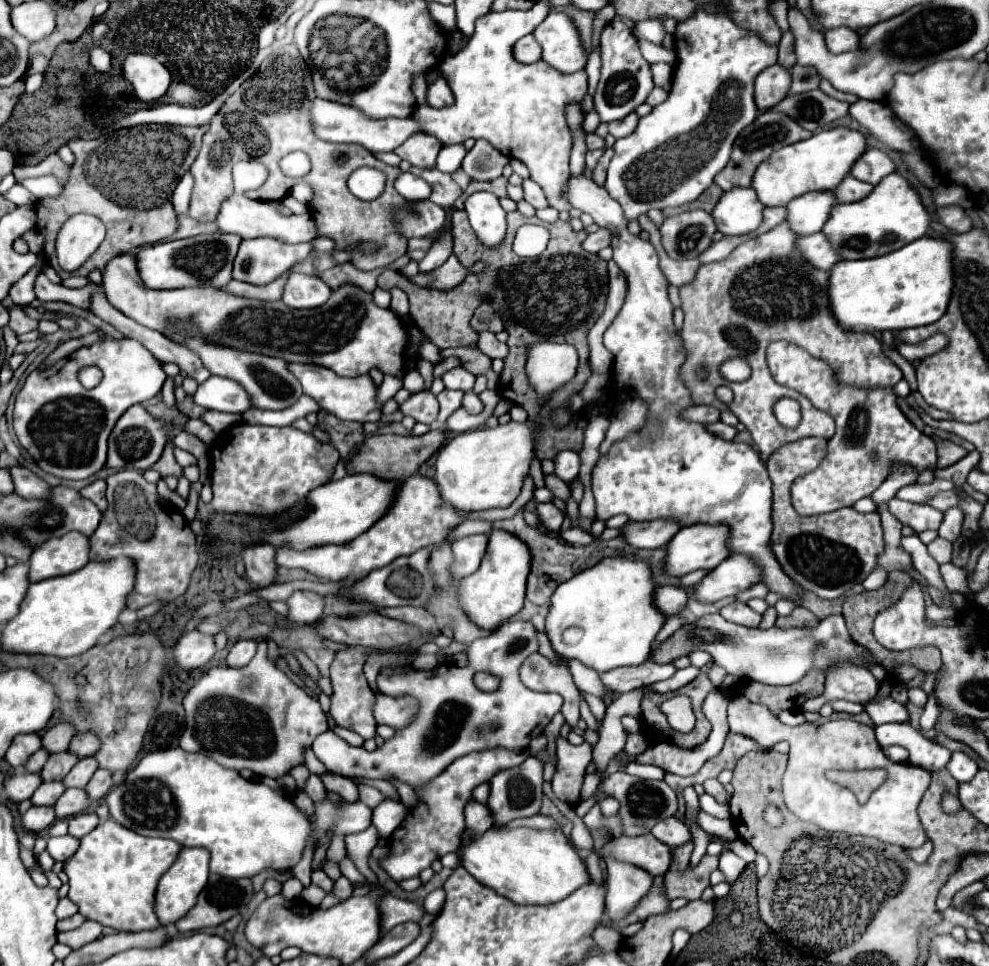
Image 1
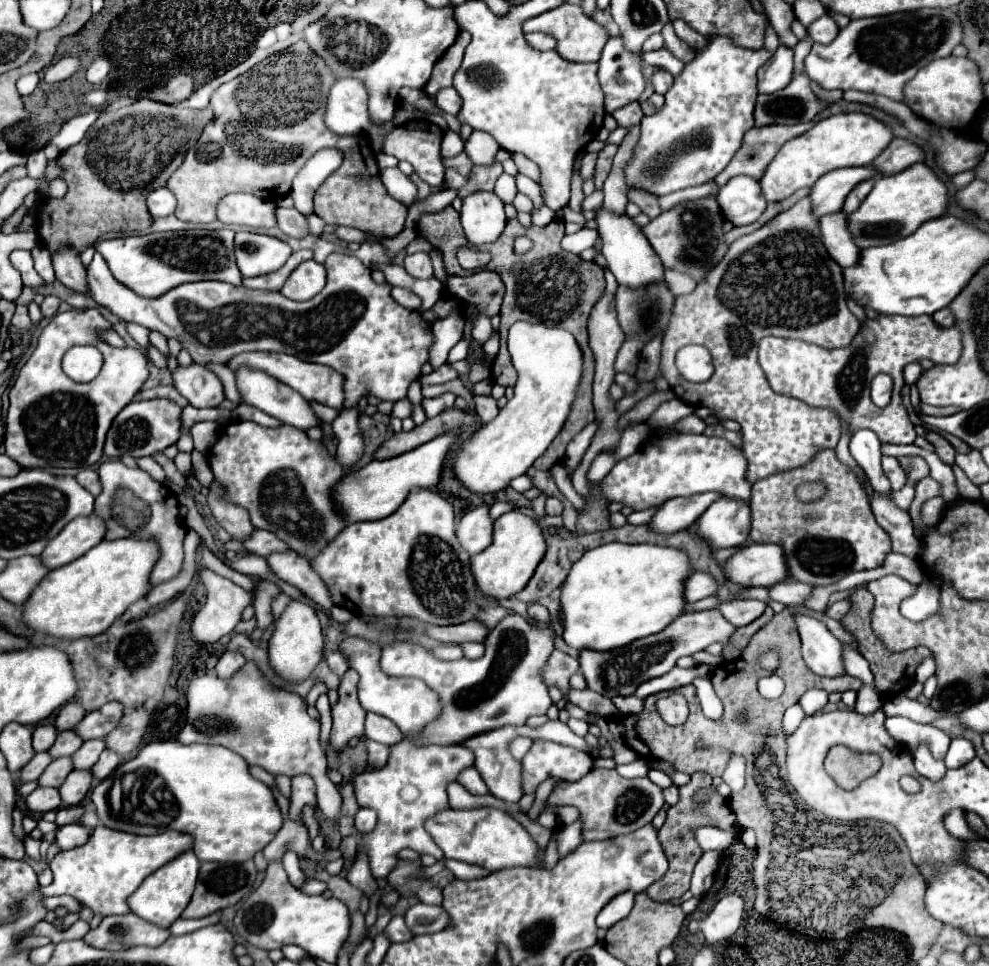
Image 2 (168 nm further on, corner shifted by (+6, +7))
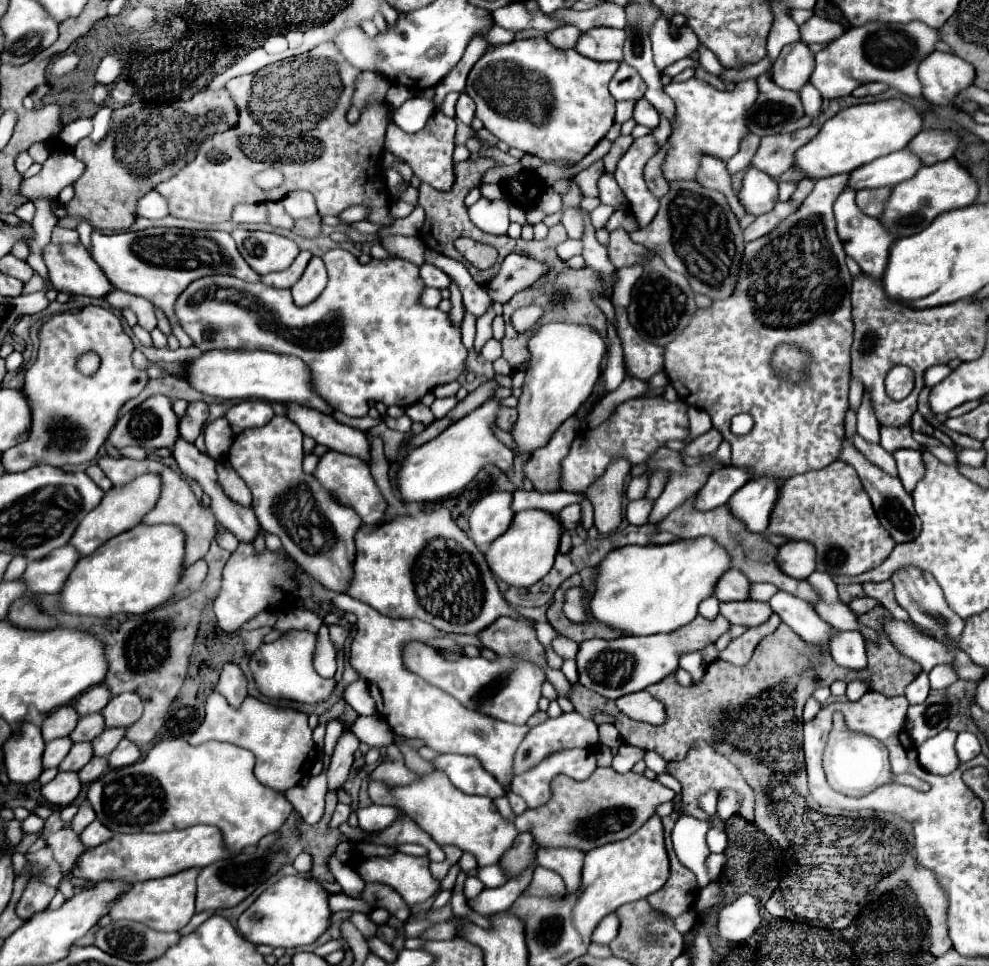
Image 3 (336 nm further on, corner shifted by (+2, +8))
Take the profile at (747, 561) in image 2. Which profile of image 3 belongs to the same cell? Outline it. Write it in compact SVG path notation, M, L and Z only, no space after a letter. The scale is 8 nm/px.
M788 541L778 547L780 569L796 579L806 579L816 571L816 547L810 541Z

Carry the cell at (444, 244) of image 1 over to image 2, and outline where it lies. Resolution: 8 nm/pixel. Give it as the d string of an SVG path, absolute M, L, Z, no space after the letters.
M418 252L418 254L406 256L404 258L404 268L414 278L432 278L432 274L434 274L432 272L430 254L426 254L426 252Z

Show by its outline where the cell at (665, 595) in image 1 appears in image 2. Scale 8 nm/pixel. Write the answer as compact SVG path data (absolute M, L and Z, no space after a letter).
M694 572L684 580L686 602L696 602L706 596L712 596L712 594L716 594L716 590L718 590L718 586L716 586L714 578L706 572Z

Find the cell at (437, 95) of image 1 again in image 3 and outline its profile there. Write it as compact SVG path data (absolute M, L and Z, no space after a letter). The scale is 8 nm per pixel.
M462 93L456 103L456 117L466 125L470 125L474 119L474 101L466 93Z

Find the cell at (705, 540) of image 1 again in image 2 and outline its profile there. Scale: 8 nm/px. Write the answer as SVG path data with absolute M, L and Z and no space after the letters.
M718 498L694 522L694 536L706 540L710 548L734 548L748 540L750 506L732 498Z

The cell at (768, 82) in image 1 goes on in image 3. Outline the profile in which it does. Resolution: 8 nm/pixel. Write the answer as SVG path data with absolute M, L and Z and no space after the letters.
M796 41L786 45L780 57L776 59L772 81L782 89L800 91L808 83L812 69L814 69L814 53L806 43Z

